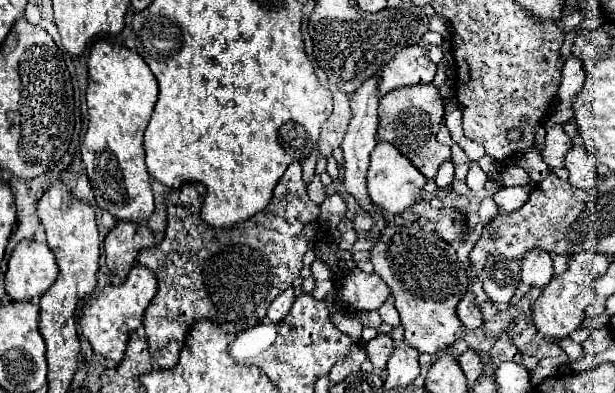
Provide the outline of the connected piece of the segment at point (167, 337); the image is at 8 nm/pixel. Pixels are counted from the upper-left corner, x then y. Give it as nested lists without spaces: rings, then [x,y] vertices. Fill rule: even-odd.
[[[298,162],[290,164],[286,174],[280,178],[280,182],[274,188],[270,204],[262,212],[234,228],[210,228],[200,218],[204,194],[206,188],[202,184],[184,184],[182,188],[172,190],[166,198],[168,228],[164,240],[158,246],[146,248],[138,254],[138,264],[150,268],[158,280],[158,294],[144,312],[144,330],[146,340],[150,344],[152,360],[158,364],[160,370],[172,370],[178,364],[178,354],[184,346],[184,340],[198,320],[206,318],[218,324],[222,332],[228,336],[258,326],[264,320],[272,300],[280,292],[290,288],[302,270],[302,258],[308,250],[308,240],[302,234],[304,224],[316,223],[315,236],[325,236],[317,222],[320,206],[308,198],[302,182],[302,166]]]

